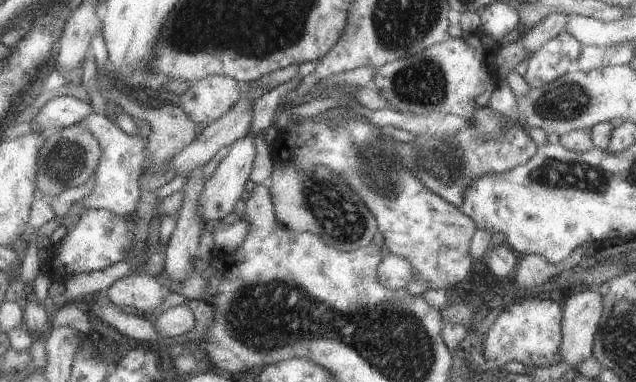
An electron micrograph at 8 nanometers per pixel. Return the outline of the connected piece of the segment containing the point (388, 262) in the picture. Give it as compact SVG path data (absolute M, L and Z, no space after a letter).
M386 254L382 258L382 262L378 264L378 270L376 270L376 276L390 290L402 290L408 286L408 282L412 282L416 278L410 262L400 256L394 256L394 254Z

